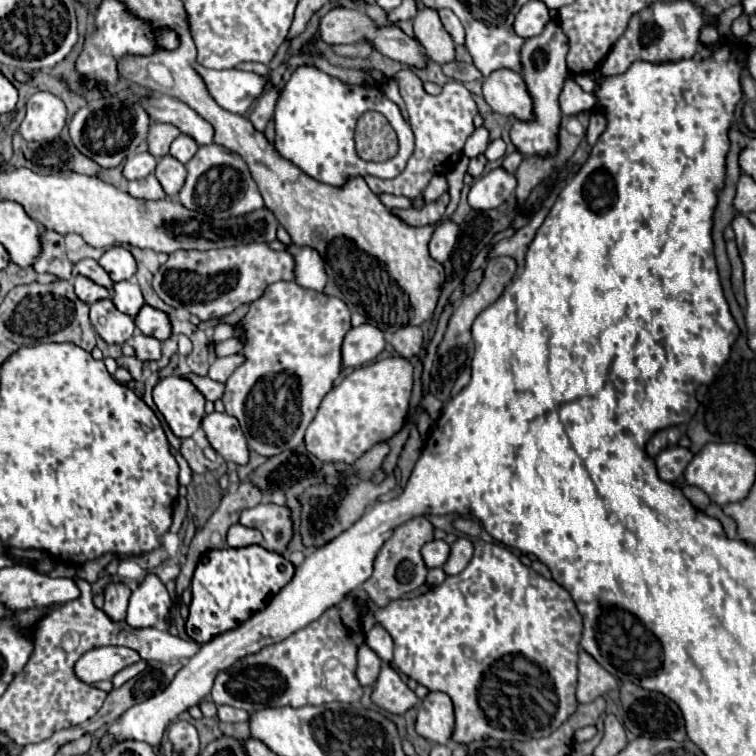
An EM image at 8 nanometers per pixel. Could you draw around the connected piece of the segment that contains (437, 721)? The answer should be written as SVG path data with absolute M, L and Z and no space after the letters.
M429 692L417 710L417 732L435 744L447 744L453 732L451 698L445 692Z

